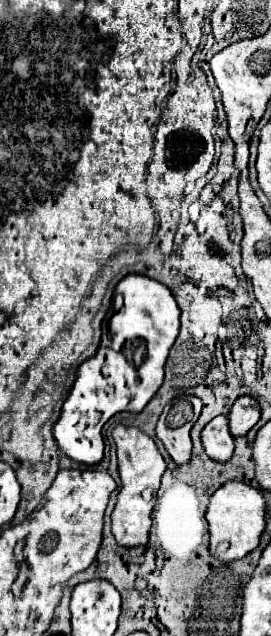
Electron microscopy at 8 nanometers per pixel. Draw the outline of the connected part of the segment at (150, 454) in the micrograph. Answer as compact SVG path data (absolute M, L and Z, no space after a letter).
M115 426L113 438L117 444L117 460L119 460L119 476L121 476L121 490L117 494L117 504L111 514L111 532L119 546L135 548L143 546L149 540L151 528L151 510L155 504L155 496L159 490L161 476L167 468L163 456L159 454L155 442L133 426Z

